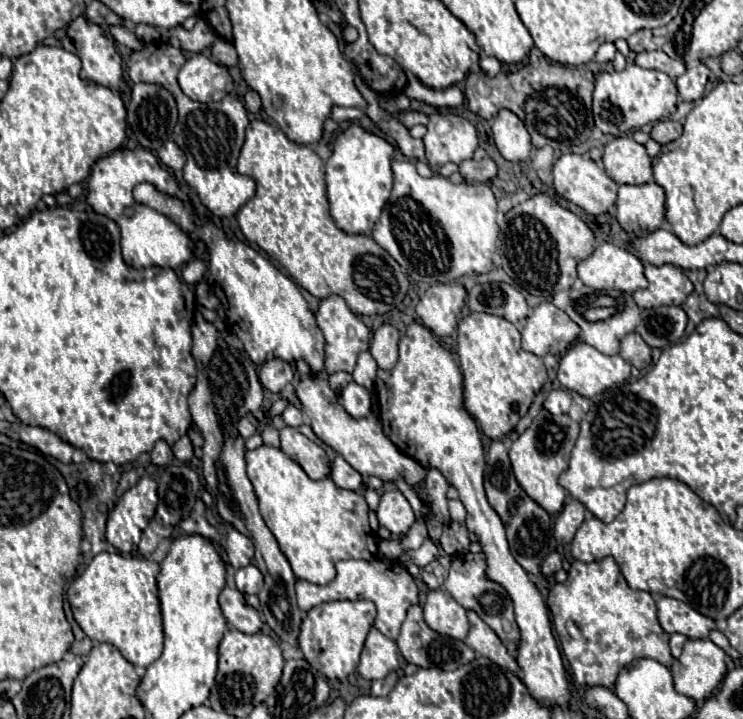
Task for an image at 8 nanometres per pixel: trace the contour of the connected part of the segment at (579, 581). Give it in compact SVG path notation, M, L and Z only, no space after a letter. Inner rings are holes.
M612 557L592 563L574 561L572 569L568 571L568 579L564 583L556 583L556 587L550 591L548 607L572 675L586 689L602 685L614 691L618 671L642 657L656 659L664 665L674 661L668 647L670 635L658 623L652 595L648 591L630 589ZM568 621L574 621L574 625L580 629L580 639L574 639L568 633Z

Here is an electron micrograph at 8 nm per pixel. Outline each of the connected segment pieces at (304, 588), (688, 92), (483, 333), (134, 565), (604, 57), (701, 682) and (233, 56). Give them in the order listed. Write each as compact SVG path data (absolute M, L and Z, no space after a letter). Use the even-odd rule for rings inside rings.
M372 559L372 561L338 561L338 575L328 585L314 585L304 579L296 579L296 593L298 593L298 607L300 611L308 611L314 605L326 603L326 601L342 601L342 599L368 599L376 605L376 619L374 627L382 631L388 639L396 641L400 633L400 625L406 617L408 605L418 603L418 589L412 579L412 575L402 567L398 561L386 561L386 559Z
M698 65L698 67L692 67L692 69L686 69L684 75L680 75L676 79L676 87L678 87L678 95L684 99L684 101L698 101L702 95L704 95L704 87L706 87L706 81L708 81L708 67L706 65Z
M470 313L470 315L466 315L458 325L458 339L456 341L458 341L456 353L460 357L460 367L462 367L462 375L464 375L466 409L470 411L470 415L474 419L480 421L482 431L490 439L500 439L508 431L512 431L516 427L516 423L520 421L520 417L524 417L526 411L530 409L536 393L542 389L542 385L548 379L546 367L544 367L540 357L536 357L532 353L526 353L520 347L518 329L510 321L506 321L504 317L498 317L498 315L490 315L490 313Z
M100 553L96 555L86 571L76 577L68 587L68 601L72 607L72 615L76 623L82 627L82 631L100 643L112 643L124 659L128 659L132 665L148 667L154 663L162 653L162 613L160 613L160 599L158 599L158 587L156 587L156 575L160 573L160 565L144 559L144 557L122 557L120 553Z
M604 43L604 45L600 45L600 49L598 49L594 61L596 61L596 63L608 63L608 61L614 59L614 55L616 55L614 43Z
M688 639L684 643L682 655L672 663L670 669L674 675L674 687L678 693L694 701L704 701L712 695L712 691L720 685L720 681L726 675L726 653L710 639Z
M216 39L212 45L212 57L216 63L224 65L224 67L234 67L238 65L238 53L234 49L232 43L224 41L224 39Z

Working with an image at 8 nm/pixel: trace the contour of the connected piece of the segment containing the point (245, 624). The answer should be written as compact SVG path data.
M226 587L220 593L220 607L222 607L222 613L224 613L228 625L246 635L258 633L264 625L260 613L246 603L244 595L238 589Z

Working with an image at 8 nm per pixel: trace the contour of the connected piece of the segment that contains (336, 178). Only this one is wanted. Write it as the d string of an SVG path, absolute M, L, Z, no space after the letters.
M350 125L334 143L332 157L326 161L326 185L330 215L334 223L352 235L370 235L380 219L382 207L392 191L392 153L394 147L382 137L366 133L360 125Z

